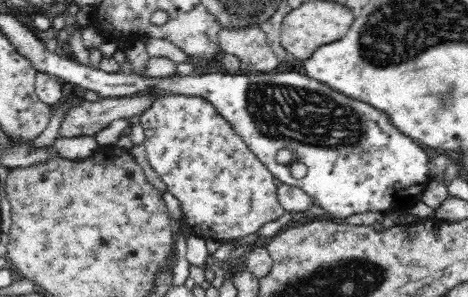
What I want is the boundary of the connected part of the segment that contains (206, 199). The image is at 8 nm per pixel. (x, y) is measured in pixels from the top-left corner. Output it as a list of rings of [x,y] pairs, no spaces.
[[[183,94],[159,96],[140,115],[140,124],[145,133],[146,156],[165,182],[167,192],[180,202],[185,227],[191,234],[206,241],[235,241],[255,234],[263,224],[283,216],[285,210],[276,193],[278,181],[206,98]]]

